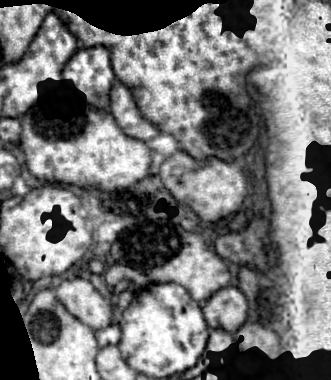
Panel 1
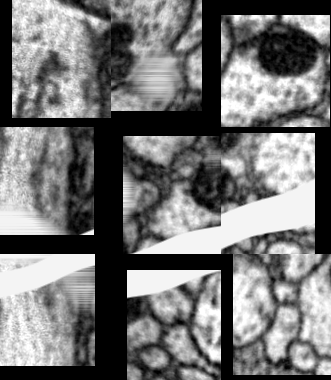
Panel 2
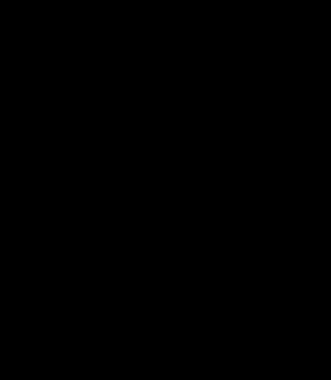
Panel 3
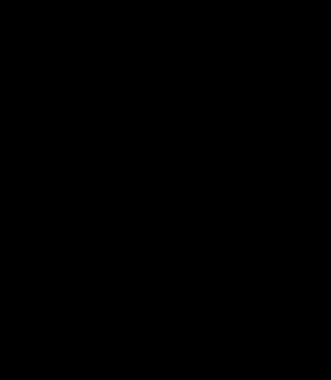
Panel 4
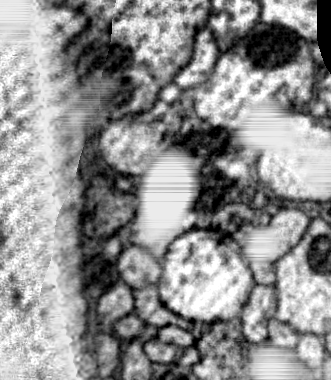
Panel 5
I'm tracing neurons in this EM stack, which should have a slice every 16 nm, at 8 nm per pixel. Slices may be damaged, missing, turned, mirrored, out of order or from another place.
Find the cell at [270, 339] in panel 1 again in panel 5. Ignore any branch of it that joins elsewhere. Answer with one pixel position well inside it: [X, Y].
[117, 302]

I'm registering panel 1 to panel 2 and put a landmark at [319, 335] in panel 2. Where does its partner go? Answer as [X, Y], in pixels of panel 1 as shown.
[79, 379]

